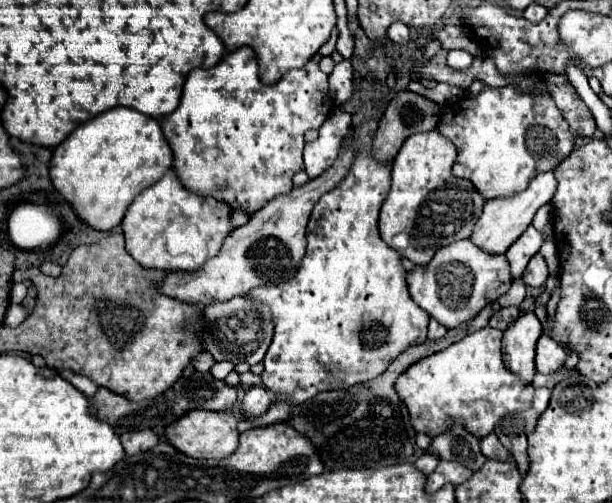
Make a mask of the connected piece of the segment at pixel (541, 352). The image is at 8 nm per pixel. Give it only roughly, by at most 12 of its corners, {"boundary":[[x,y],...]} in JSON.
{"boundary":[[540,336],[536,348],[536,370],[558,372],[568,358],[568,350]]}

